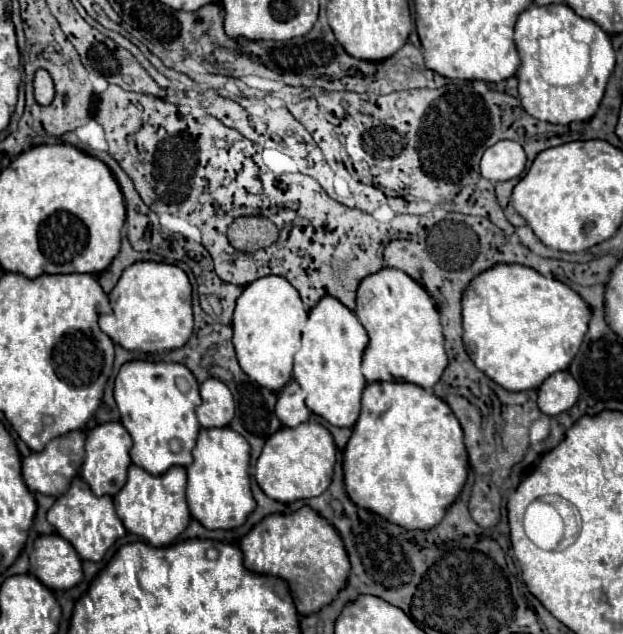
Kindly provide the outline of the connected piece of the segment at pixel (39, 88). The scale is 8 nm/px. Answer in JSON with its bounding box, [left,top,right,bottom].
[34,70,54,106]

